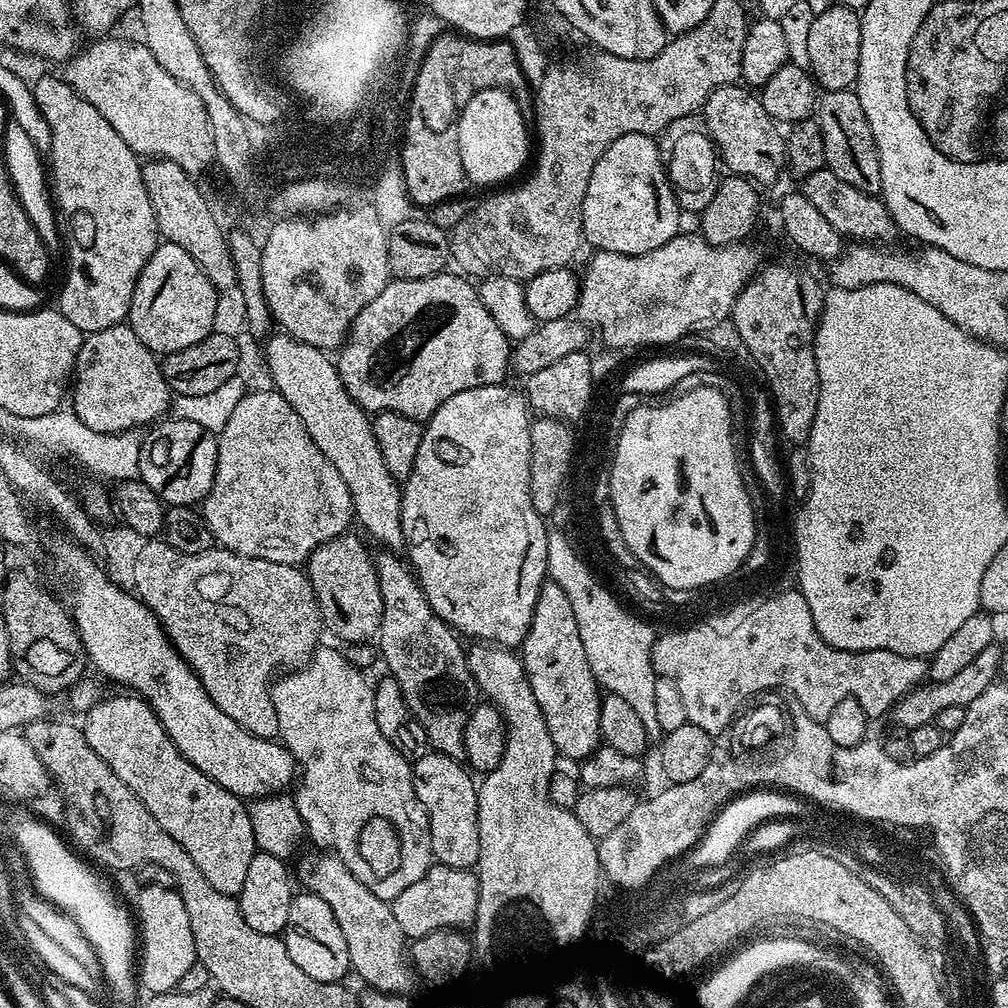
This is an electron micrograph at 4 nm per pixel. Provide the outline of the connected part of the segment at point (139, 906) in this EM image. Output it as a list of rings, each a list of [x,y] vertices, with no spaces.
[[[144,884],[141,889],[141,892],[136,896],[136,912],[134,908],[134,916],[138,921],[138,980],[142,985],[143,991],[145,988],[145,993],[170,992],[178,986],[178,981],[180,981],[182,974],[185,973],[190,966],[194,966],[198,962],[196,951],[194,950],[194,934],[190,934],[190,917],[186,915],[186,906],[182,906],[182,898],[177,894],[175,887],[162,884]]]

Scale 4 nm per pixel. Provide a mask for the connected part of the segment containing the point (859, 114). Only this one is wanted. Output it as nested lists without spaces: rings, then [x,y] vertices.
[[[843,88],[833,92],[824,92],[818,100],[818,119],[822,130],[822,143],[826,145],[826,158],[824,163],[842,182],[854,186],[854,190],[862,190],[871,196],[880,196],[882,186],[882,170],[878,162],[878,150],[874,142],[874,134],[870,134],[870,122],[866,122],[866,110],[862,110],[862,102],[855,91]]]

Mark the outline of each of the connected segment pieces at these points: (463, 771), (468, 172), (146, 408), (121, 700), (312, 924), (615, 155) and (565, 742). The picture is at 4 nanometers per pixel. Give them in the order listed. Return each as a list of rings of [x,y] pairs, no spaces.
[[[429,750],[412,764],[414,794],[428,815],[432,855],[437,861],[455,868],[475,869],[480,862],[477,781],[461,761]]]
[[[483,88],[471,93],[463,101],[458,122],[458,150],[465,177],[471,183],[500,186],[508,182],[503,180],[518,175],[528,160],[528,132],[530,136],[529,125],[511,92]]]
[[[126,322],[106,326],[106,330],[89,332],[81,339],[74,369],[74,383],[70,388],[70,400],[71,396],[71,411],[75,412],[79,420],[86,422],[90,430],[99,432],[131,432],[143,429],[159,421],[167,413],[164,411],[167,408],[169,411],[170,408],[170,389],[160,369],[157,353],[151,352]]]
[[[135,694],[120,695],[124,696],[112,696],[109,700],[100,698],[83,713],[82,727],[86,742],[90,742],[94,754],[98,754],[98,758],[102,758],[102,762],[106,762],[106,766],[114,770],[114,774],[118,774],[118,778],[122,778],[130,790],[134,790],[138,802],[146,806],[150,814],[154,814],[154,822],[158,822],[158,826],[162,826],[162,830],[166,830],[166,834],[170,834],[170,838],[174,838],[174,842],[178,842],[178,846],[182,846],[182,850],[194,858],[194,866],[202,870],[206,882],[210,882],[210,886],[222,894],[239,897],[242,882],[246,882],[250,858],[254,858],[258,851],[245,801],[218,786],[218,782],[202,774],[198,766],[194,766],[180,753],[145,700]]]
[[[300,890],[293,895],[282,939],[286,946],[286,954],[290,954],[294,966],[298,966],[302,974],[310,974],[310,978],[318,978],[318,982],[331,984],[343,981],[343,976],[349,975],[346,938],[342,938],[342,929],[334,919],[334,910],[330,910],[330,902],[322,902],[318,894]]]
[[[631,132],[619,136],[598,158],[594,174],[590,174],[590,186],[586,186],[586,198],[582,202],[582,222],[584,239],[593,249],[627,256],[641,256],[658,246],[666,246],[681,231],[682,209],[676,200],[672,183],[668,181],[668,171],[660,157],[660,145],[646,134]]]
[[[545,579],[540,587],[538,602],[534,606],[534,618],[530,622],[530,630],[518,655],[524,661],[524,673],[528,675],[530,690],[534,690],[534,699],[542,710],[542,718],[546,722],[546,730],[550,730],[550,738],[554,738],[554,746],[561,757],[579,762],[591,752],[601,747],[600,739],[600,698],[602,689],[594,678],[594,670],[590,670],[590,662],[586,658],[586,650],[582,650],[582,638],[578,638],[578,622],[574,622],[574,610],[570,607],[570,598],[566,598],[562,586],[553,580]]]

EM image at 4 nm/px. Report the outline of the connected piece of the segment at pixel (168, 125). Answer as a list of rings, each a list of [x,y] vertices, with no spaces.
[[[112,38],[93,39],[96,41],[85,52],[77,51],[63,65],[64,81],[118,130],[122,142],[137,156],[169,160],[193,174],[212,168],[214,138],[202,99],[168,74],[145,43],[108,39]]]

